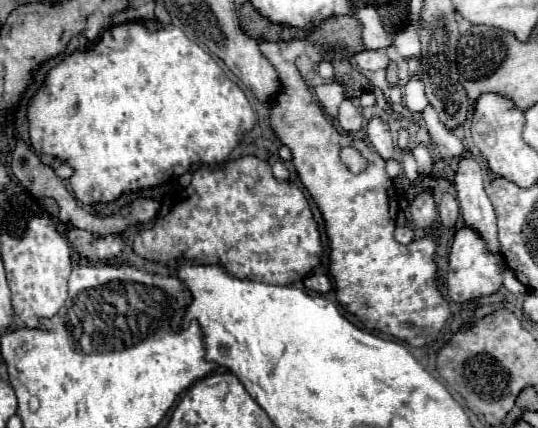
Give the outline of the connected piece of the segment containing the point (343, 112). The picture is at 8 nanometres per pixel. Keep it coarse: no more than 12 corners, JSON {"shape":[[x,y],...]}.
{"shape":[[349,98],[341,102],[337,120],[345,132],[363,126],[363,114]]}

